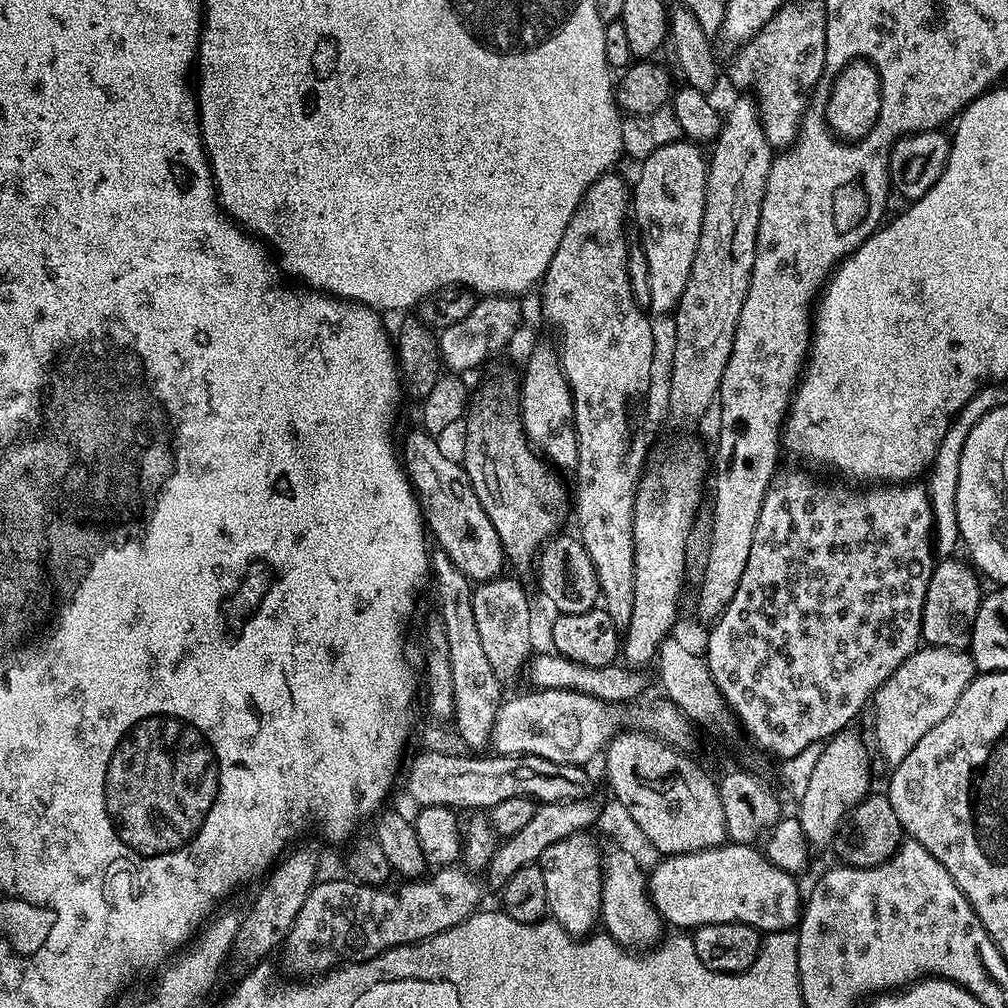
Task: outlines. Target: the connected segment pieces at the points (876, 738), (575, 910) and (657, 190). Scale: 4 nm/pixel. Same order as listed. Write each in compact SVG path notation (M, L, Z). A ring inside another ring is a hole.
M931 646L917 648L914 654L910 654L910 658L906 658L906 662L902 662L902 666L898 666L898 670L894 670L892 677L880 687L870 701L873 740L871 743L874 748L874 743L876 743L881 758L888 763L888 766L902 762L902 758L906 758L906 754L910 754L910 750L914 750L914 746L918 746L918 741L929 730L934 730L934 726L938 726L938 722L942 722L942 718L946 718L946 714L950 714L950 710L954 710L954 706L958 706L958 698L962 698L966 686L970 686L970 682L977 675L971 651L963 648L934 648Z
M577 834L546 846L538 861L546 881L546 898L551 919L577 938L591 933L600 920L600 885L602 883L602 852L588 834Z
M679 138L672 144L662 145L654 150L639 165L640 177L636 180L636 188L630 192L630 216L636 220L636 228L640 231L640 248L644 251L644 268L648 271L648 296L652 299L653 313L671 313L679 304L686 290L686 282L694 266L694 254L698 250L698 238L702 230L702 218L706 206L706 186L708 185L708 162L699 143L687 138Z

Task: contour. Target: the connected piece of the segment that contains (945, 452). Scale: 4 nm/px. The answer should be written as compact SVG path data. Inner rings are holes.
M985 386L980 389L979 392L976 392L974 394L974 398L970 398L970 402L966 402L966 406L962 406L962 410L960 413L952 419L952 424L948 429L946 430L946 438L942 438L942 446L938 446L938 454L934 458L934 462L932 463L932 467L930 471L927 473L926 476L926 487L928 489L928 501L930 502L930 506L932 507L932 521L933 521L933 553L935 554L935 557L937 559L951 559L957 552L957 548L959 547L960 544L960 531L958 530L958 520L957 520L957 510L958 510L958 462L962 462L962 446L966 446L966 438L970 434L970 430L974 430L974 426L978 426L978 422L982 419L983 416L986 414L990 414L990 410L994 410L996 408L997 404L1003 404L1005 403L1006 396L1004 396L1004 392L1002 389L1003 387L1000 386Z

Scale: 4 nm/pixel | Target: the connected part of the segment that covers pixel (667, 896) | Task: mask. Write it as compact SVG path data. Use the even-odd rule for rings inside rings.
M725 842L720 844L716 848L707 848L701 852L683 852L677 856L664 856L661 859L661 864L657 866L653 872L649 871L646 876L648 884L648 897L652 900L653 906L656 908L656 913L660 916L661 921L665 925L673 924L673 929L676 930L695 930L706 926L707 924L745 924L751 928L756 929L761 934L767 934L770 932L787 932L795 929L799 925L802 915L802 892L800 896L800 888L796 885L797 877L791 872L782 870L778 866L774 866L768 861L768 857L765 856L759 847L752 844L733 844L731 842Z

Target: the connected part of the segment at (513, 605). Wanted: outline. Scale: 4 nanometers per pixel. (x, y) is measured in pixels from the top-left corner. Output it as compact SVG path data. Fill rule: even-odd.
M495 578L477 583L472 590L474 622L482 641L482 651L501 682L508 682L525 671L533 655L532 649L532 604L524 588L516 580Z

